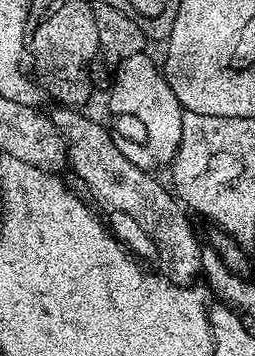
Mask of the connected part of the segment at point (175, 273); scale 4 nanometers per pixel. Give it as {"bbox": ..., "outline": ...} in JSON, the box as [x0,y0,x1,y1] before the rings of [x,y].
{"bbox":[49,106,203,284],"outline":[[[59,106],[54,110],[58,111],[50,111],[49,119],[65,138],[69,166],[74,166],[75,173],[86,182],[87,189],[112,210],[123,211],[154,242],[162,258],[161,274],[172,283],[193,284],[194,278],[203,274],[203,248],[198,247],[183,204],[175,196],[174,200],[166,192],[165,185],[157,183],[149,170],[142,170],[129,154],[126,156],[96,120],[81,115],[81,110],[72,107]]]}

